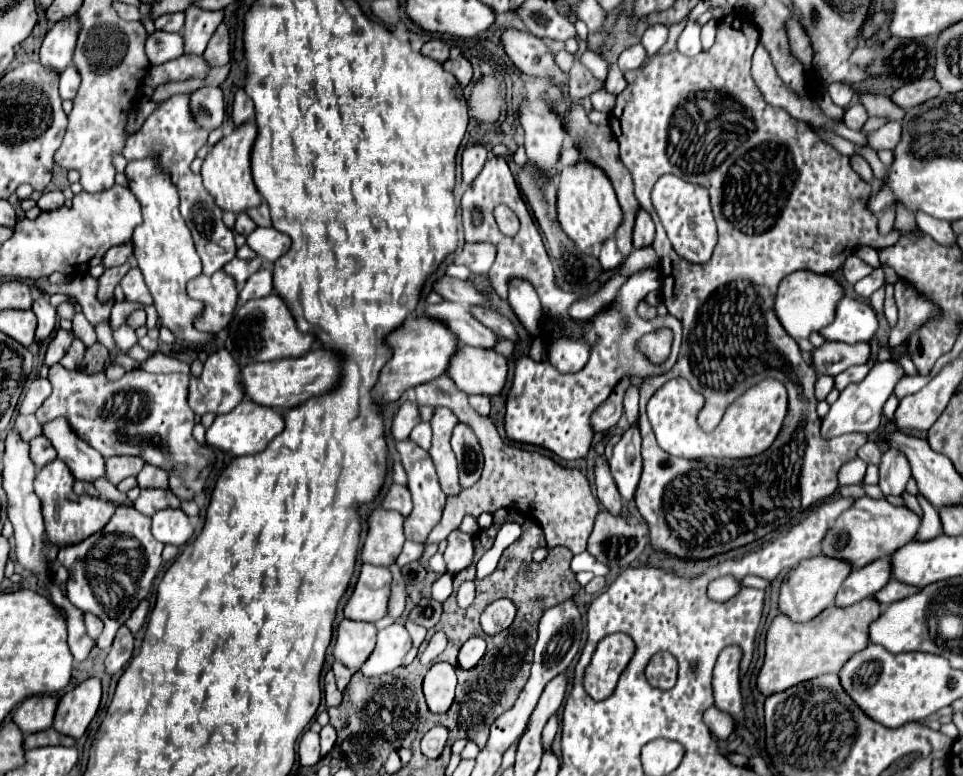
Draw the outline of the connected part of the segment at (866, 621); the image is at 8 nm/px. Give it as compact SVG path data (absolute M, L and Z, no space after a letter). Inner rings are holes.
M867 598L865 602L857 602L847 608L831 606L811 622L799 626L795 626L795 622L787 622L783 616L777 616L765 636L765 660L757 676L757 690L763 696L771 696L821 674L837 674L853 654L861 652L869 644L867 628L875 618L879 618L879 614L881 604Z

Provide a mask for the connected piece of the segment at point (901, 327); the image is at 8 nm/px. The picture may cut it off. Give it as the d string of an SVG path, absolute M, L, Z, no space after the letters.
M899 280L895 284L895 300L899 308L899 322L889 334L889 348L897 348L907 340L911 330L919 328L927 318L937 314L933 302L927 302L925 298L919 298L913 286Z

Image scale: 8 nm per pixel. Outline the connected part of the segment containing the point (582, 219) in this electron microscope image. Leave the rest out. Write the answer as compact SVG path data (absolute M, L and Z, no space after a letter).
M579 162L575 166L561 170L559 190L557 190L557 218L561 230L575 242L575 246L583 254L597 254L601 244L609 238L615 238L615 230L619 228L623 214L613 192L611 182L605 178L603 170L591 166L589 162Z

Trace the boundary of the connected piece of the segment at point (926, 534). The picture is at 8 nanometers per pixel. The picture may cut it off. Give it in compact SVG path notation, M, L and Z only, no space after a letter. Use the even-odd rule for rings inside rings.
M917 496L919 498L919 504L923 508L923 522L921 522L921 528L915 536L915 540L931 540L931 538L937 538L939 534L943 534L943 528L941 528L941 522L939 522L939 514L937 510L927 502L927 498L923 496Z

